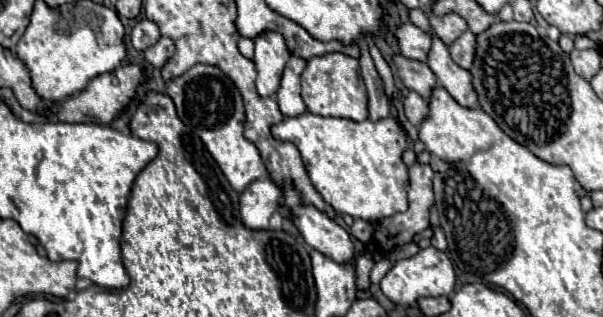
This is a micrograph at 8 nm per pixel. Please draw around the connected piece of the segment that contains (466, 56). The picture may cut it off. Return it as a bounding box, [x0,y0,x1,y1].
[450,30,476,70]

